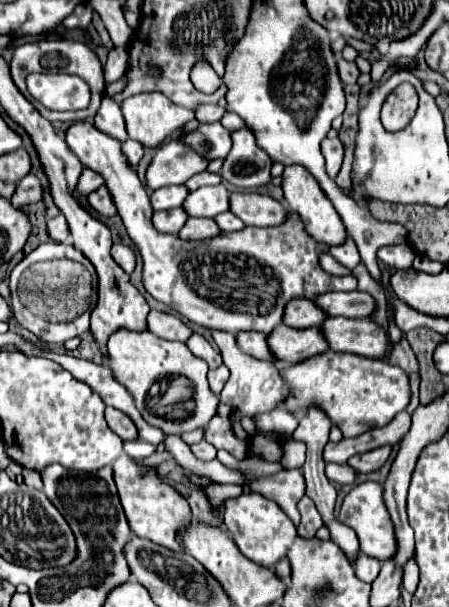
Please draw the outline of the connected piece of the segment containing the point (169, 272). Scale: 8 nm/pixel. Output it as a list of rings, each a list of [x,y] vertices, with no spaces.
[[[78,121],[72,123],[66,129],[66,143],[68,147],[76,153],[76,157],[96,173],[100,173],[116,201],[118,213],[126,225],[126,231],[130,239],[136,243],[140,249],[142,261],[144,261],[144,287],[146,291],[166,303],[168,307],[176,309],[180,315],[184,315],[188,321],[198,323],[206,329],[220,329],[220,331],[230,331],[230,333],[240,333],[240,331],[262,331],[270,335],[276,325],[282,323],[284,317],[284,307],[290,299],[294,297],[308,297],[314,299],[322,293],[328,291],[354,291],[356,289],[356,279],[354,277],[332,277],[322,267],[318,265],[318,255],[324,251],[324,245],[314,241],[306,231],[302,221],[296,217],[296,213],[290,213],[288,221],[278,227],[268,227],[268,229],[258,229],[258,227],[246,227],[244,231],[236,233],[220,233],[218,237],[212,239],[202,239],[202,241],[182,241],[176,235],[168,233],[158,233],[152,225],[152,205],[150,197],[140,183],[136,171],[128,165],[122,145],[98,131],[92,123],[88,121]]]

